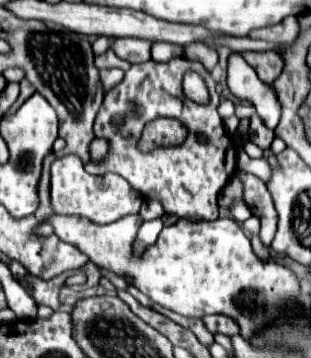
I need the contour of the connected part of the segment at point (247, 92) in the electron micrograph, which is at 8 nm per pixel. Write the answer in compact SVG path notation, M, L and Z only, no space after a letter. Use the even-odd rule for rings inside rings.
M239 54L229 56L227 86L231 94L235 94L237 98L249 100L257 108L257 114L265 122L265 126L275 130L275 126L279 124L279 114L281 114L277 96L271 90L271 86L265 86L257 78L253 68L243 58L239 58Z

